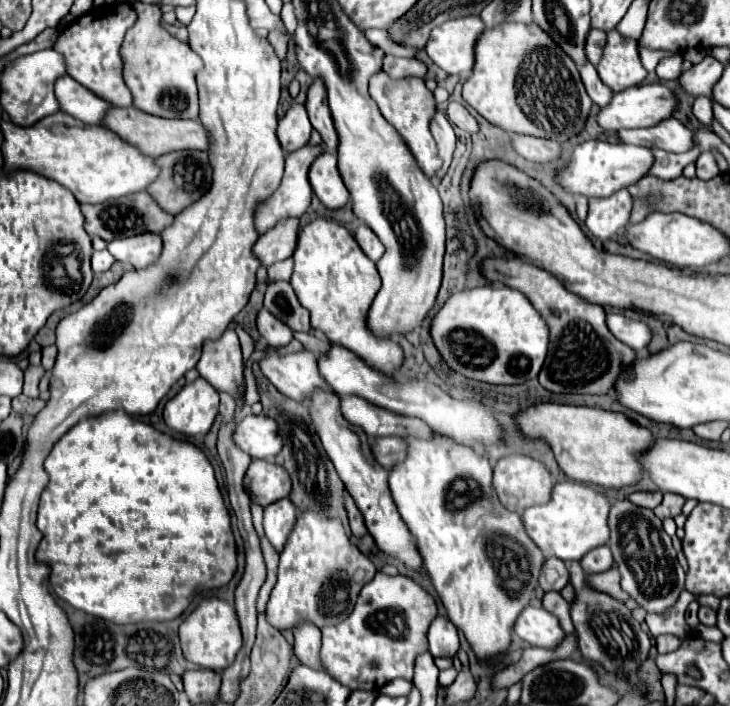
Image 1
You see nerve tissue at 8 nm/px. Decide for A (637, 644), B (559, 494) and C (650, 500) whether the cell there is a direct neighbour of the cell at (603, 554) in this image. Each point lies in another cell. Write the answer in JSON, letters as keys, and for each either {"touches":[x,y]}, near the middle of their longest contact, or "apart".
{"A":{"touches":[581,568]},"B":{"touches":[592,549]},"C":"apart"}

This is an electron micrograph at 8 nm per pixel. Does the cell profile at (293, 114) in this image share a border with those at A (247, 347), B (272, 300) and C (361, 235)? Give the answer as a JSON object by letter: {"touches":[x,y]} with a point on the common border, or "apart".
{"A":"apart","B":"apart","C":"apart"}

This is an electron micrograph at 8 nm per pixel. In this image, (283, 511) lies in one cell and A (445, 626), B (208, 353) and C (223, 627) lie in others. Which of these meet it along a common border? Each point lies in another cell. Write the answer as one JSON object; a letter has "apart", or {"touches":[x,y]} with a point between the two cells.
{"A":"apart","B":"apart","C":"apart"}

